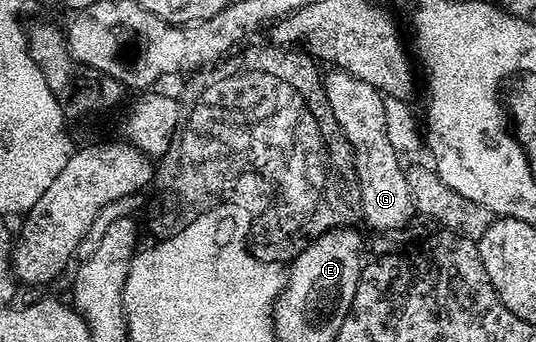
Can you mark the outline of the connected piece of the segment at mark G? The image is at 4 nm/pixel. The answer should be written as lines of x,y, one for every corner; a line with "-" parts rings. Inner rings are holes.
336,69
330,70
329,76
324,76
323,86
325,88
325,99
331,105
333,114
337,121
340,134
350,143
353,152
353,164
359,184
359,213
361,219
370,230
378,227
398,227
400,230
406,228
409,219
415,215
413,208
413,197
408,187
407,174
404,166
401,167
399,153
389,143
387,128
385,126
385,110
383,109
383,95
373,86
367,85
365,81
346,71

